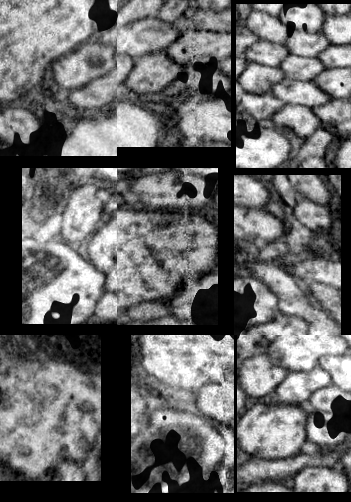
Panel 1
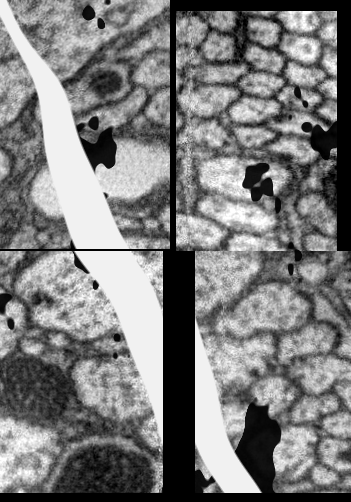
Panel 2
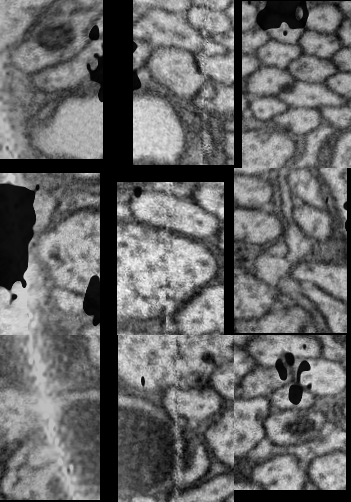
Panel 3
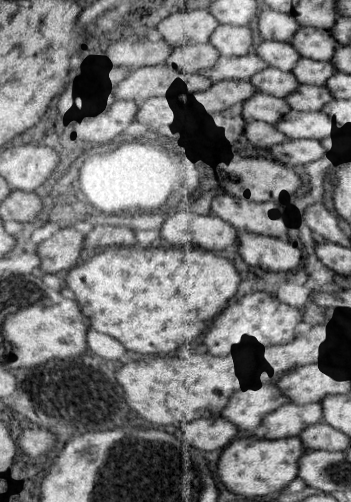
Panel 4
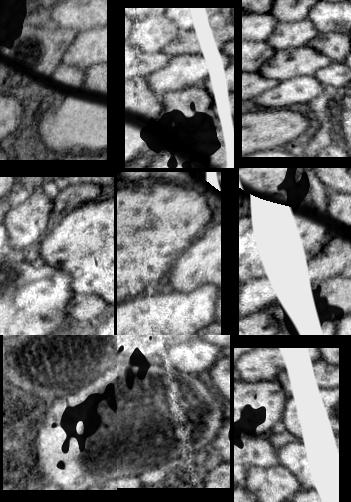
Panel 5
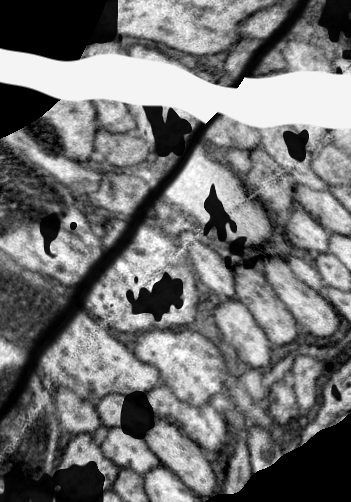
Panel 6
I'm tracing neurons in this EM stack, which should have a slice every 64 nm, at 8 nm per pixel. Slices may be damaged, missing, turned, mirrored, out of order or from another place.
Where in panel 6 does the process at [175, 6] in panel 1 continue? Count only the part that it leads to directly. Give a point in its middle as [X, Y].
[332, 167]

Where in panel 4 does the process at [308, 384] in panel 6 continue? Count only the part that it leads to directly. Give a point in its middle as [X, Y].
[323, 222]

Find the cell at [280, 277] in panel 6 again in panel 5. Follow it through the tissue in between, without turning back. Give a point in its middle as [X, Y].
[258, 131]

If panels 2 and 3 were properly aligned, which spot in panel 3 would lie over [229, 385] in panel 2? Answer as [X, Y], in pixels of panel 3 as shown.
[184, 373]

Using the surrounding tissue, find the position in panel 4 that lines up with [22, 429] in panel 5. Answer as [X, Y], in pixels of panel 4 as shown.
[35, 455]

